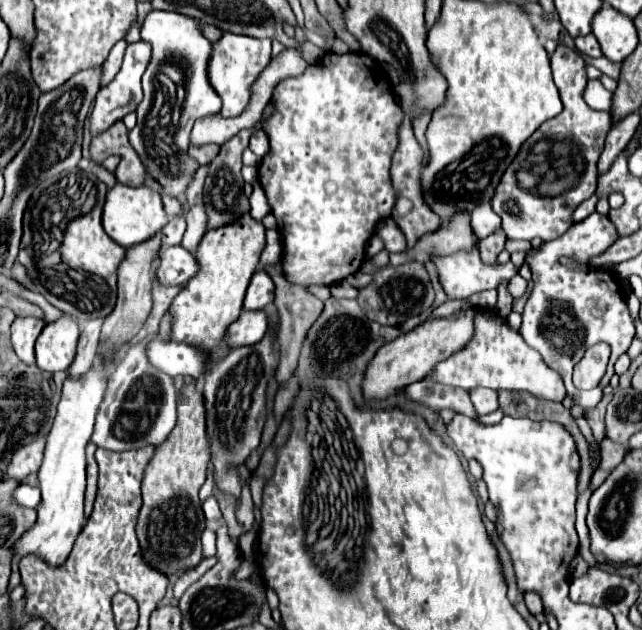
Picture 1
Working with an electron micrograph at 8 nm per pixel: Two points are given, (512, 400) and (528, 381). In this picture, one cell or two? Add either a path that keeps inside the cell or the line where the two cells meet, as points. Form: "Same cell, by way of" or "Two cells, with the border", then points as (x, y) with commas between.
Two cells, with the border (497, 392), (501, 390), (525, 391), (531, 393), (532, 395), (535, 395), (536, 397), (539, 397), (540, 399), (562, 402)

